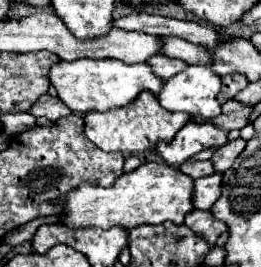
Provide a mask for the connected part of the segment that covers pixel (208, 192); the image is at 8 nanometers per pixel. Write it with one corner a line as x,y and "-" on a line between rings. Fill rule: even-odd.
212,174
206,178
194,180
194,196
192,196
192,206
196,210
210,210
212,204
220,198
220,182
222,174

